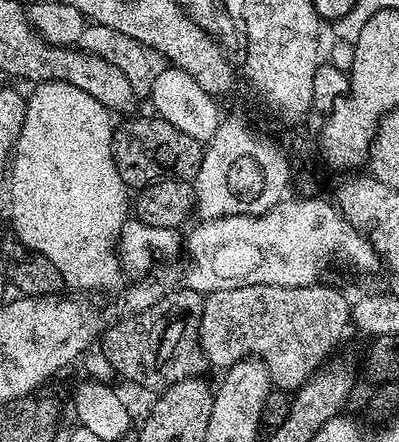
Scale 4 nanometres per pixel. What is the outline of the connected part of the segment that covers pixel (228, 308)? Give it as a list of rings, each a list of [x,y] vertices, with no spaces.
[[[325,285],[243,286],[208,295],[199,324],[204,361],[228,368],[252,356],[264,362],[276,389],[296,392],[332,355],[351,322],[350,299]]]

